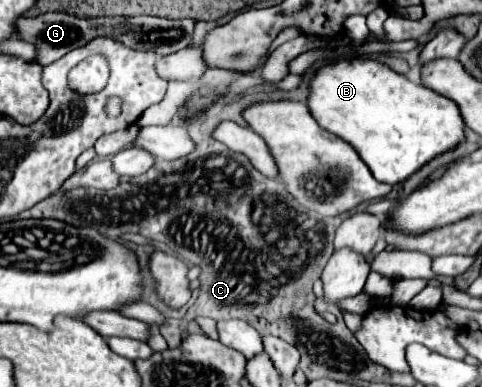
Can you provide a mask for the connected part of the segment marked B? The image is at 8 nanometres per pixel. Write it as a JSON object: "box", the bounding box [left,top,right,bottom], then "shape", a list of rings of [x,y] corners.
{"box":[306,57,466,185],"shape":[[[352,57],[352,59],[342,59],[338,63],[320,67],[316,75],[310,79],[306,103],[316,123],[320,123],[322,129],[354,145],[354,149],[358,151],[362,161],[368,165],[372,175],[378,181],[390,183],[390,185],[402,183],[406,177],[418,171],[432,157],[448,151],[450,147],[458,145],[464,139],[466,125],[454,101],[434,93],[432,89],[420,83],[408,81],[404,75],[394,73],[388,65],[374,59]]]}

